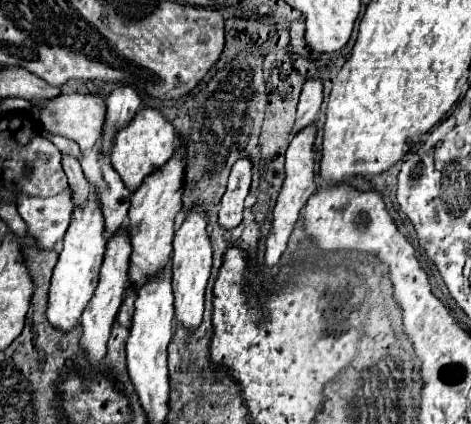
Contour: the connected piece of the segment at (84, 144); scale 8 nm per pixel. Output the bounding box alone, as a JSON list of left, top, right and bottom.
[38,93,106,151]

